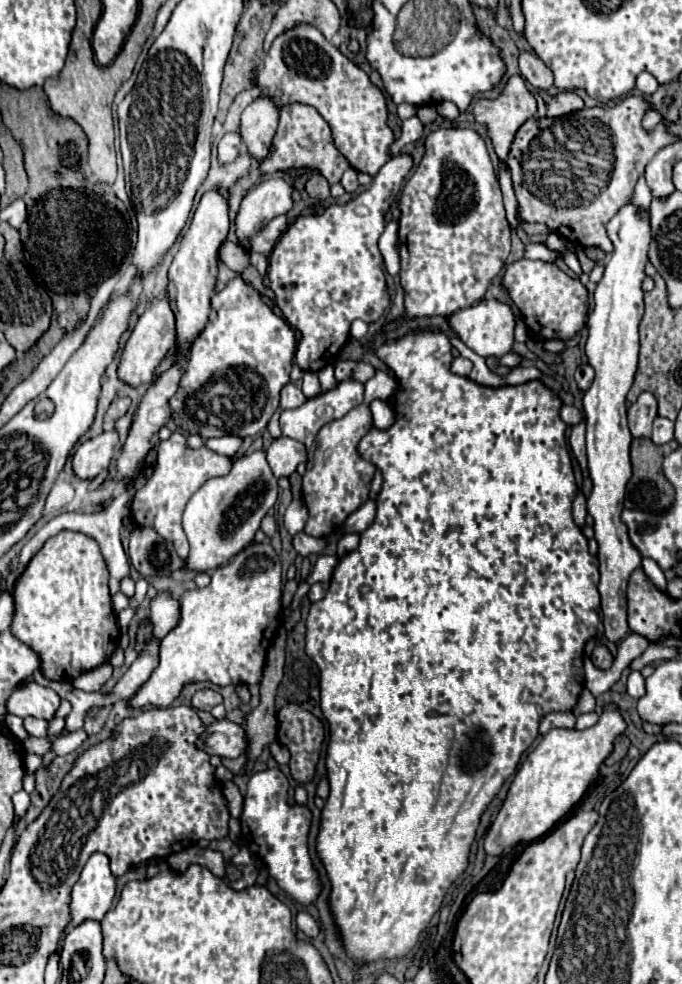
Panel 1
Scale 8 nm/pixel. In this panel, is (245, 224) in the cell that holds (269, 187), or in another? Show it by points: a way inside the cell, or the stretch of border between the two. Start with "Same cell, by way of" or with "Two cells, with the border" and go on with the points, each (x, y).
Same cell, by way of (258, 203)

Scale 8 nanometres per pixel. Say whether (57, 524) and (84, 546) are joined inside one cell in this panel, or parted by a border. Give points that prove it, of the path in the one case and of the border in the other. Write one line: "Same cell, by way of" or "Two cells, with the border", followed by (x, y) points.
Two cells, with the border (42, 547), (52, 536), (56, 536), (56, 534), (64, 530), (78, 531), (96, 540), (106, 564)

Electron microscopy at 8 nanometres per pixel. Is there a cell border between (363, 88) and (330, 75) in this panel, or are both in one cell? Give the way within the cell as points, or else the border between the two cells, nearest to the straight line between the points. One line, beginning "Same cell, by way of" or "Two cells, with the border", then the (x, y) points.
Same cell, by way of (346, 88)

